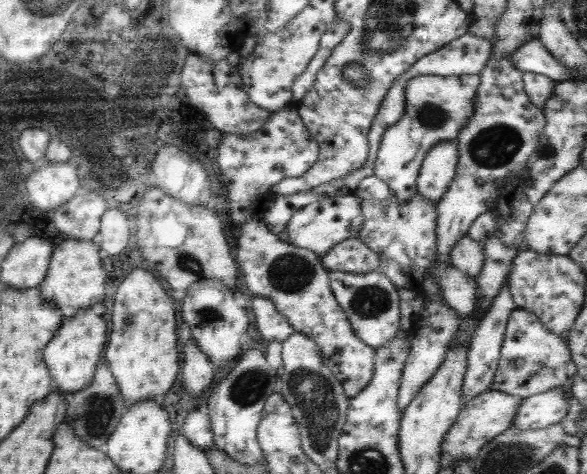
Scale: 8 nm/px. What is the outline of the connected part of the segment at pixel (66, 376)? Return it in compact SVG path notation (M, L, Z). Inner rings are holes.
M89 308L79 311L72 319L64 319L43 351L43 361L59 393L65 393L66 396L91 385L97 363L103 361L101 353L107 339L105 333L107 327L103 317L97 316Z

